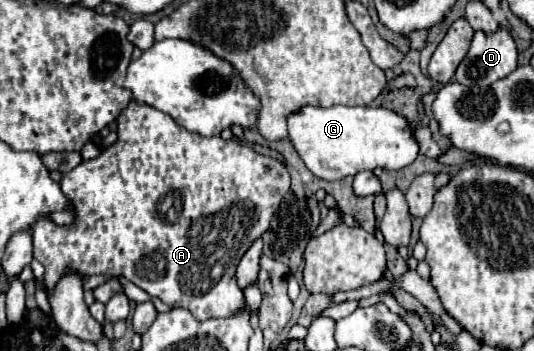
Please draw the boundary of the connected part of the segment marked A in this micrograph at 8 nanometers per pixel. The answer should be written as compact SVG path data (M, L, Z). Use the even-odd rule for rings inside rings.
M131 101L129 107L119 115L117 119L117 143L113 147L109 147L107 151L103 151L97 159L93 161L83 161L79 167L75 167L69 173L63 173L61 179L61 191L69 197L69 201L75 205L77 211L77 221L75 225L69 225L67 229L57 227L51 221L37 221L37 225L33 227L33 257L45 267L45 275L43 275L43 285L45 285L45 293L51 295L55 285L59 283L59 279L67 273L73 271L81 277L91 277L91 275L111 275L111 277L125 277L131 283L135 283L137 287L141 287L143 291L147 291L153 297L159 297L165 305L169 307L185 307L193 313L195 319L205 321L211 317L233 317L241 311L247 311L251 317L251 323L257 321L255 313L249 309L245 295L241 291L241 287L237 285L237 277L235 277L235 269L239 259L243 257L243 253L249 249L251 241L255 241L257 237L261 237L267 231L267 225L271 223L271 217L275 213L275 209L279 209L279 203L283 201L285 193L289 191L291 185L291 177L287 173L287 169L283 167L283 163L279 159L261 155L257 151L253 151L247 145L241 145L233 139L225 141L221 137L201 137L197 133L191 133L187 129L183 129L181 125L177 125L175 121L171 121L171 117L167 117L167 113L149 107L149 105L141 105Z

